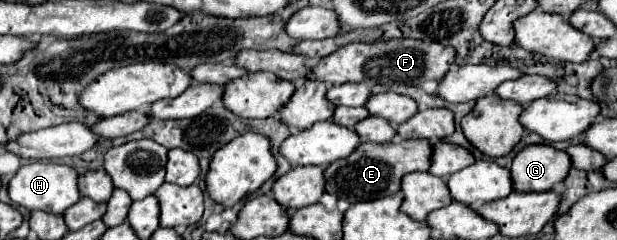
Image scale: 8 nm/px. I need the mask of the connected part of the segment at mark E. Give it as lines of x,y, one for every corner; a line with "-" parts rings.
402,139
390,143
360,143
358,149
340,161
334,161
326,171
326,191
336,195
338,199
346,199
350,203
378,199
400,191
400,181
404,175
412,171
428,171
432,163
432,143
426,139

